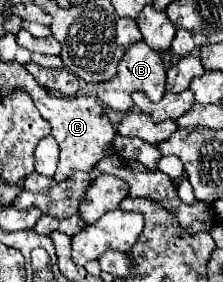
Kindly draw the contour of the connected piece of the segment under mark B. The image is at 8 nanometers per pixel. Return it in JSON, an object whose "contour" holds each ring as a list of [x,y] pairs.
{"contour":[[[135,43],[133,47],[129,47],[125,51],[125,57],[121,59],[119,67],[117,67],[117,75],[109,81],[101,81],[97,85],[97,97],[107,105],[113,107],[117,111],[129,111],[133,107],[131,101],[131,93],[133,91],[145,91],[149,99],[161,99],[161,95],[165,93],[165,69],[163,69],[163,57],[161,53],[153,51],[149,45]]]}

